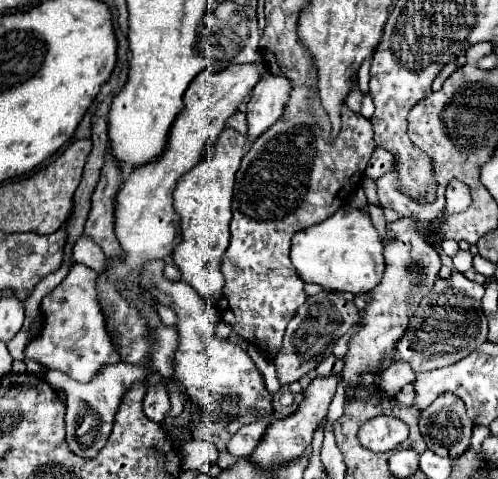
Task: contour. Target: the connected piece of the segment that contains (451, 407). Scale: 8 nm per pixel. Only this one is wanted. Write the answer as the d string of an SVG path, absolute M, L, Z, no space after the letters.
M443 393L421 411L419 431L433 453L453 459L469 449L473 421L469 421L465 403L459 397Z

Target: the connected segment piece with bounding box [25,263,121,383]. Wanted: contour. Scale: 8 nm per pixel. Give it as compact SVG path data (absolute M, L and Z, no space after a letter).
M75 263L63 283L57 285L47 297L43 297L40 310L43 311L45 323L39 331L39 337L35 337L25 349L29 359L35 359L47 369L63 371L81 383L91 381L101 367L121 361L105 329L105 315L99 307L97 273L87 265Z

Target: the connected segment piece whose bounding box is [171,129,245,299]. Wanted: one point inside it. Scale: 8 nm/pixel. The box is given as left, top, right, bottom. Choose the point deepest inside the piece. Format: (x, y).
(202, 197)

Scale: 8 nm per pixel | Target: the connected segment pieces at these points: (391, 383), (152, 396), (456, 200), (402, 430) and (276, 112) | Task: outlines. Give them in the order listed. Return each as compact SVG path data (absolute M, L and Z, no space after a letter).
M395 359L391 363L391 367L381 377L375 377L375 379L379 381L379 389L383 389L383 393L395 395L403 385L413 383L415 381L415 375L411 371L411 365L407 365L401 359Z
M157 373L149 375L149 391L143 399L143 413L145 417L149 417L155 423L163 423L171 403L169 403L169 395L163 387L163 379Z
M451 181L451 185L445 191L445 197L447 197L447 211L449 213L465 211L469 207L469 203L471 203L469 187L463 185L461 181Z
M377 415L361 425L357 439L365 449L373 453L393 451L401 445L401 441L407 439L407 425L401 419Z
M265 73L261 75L261 81L257 81L255 89L251 91L251 101L247 103L247 137L249 143L253 143L261 133L265 133L265 129L269 129L271 125L277 123L277 119L283 113L283 105L289 97L289 81L281 75L271 75Z

